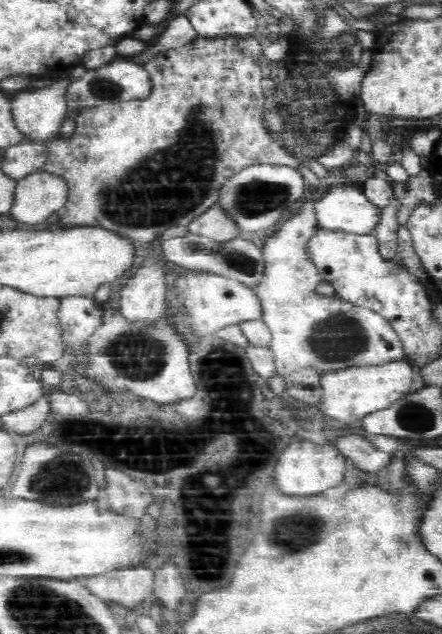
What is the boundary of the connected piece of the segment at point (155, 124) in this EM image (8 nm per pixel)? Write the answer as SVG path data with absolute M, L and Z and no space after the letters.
M259 35L250 36L224 36L223 38L199 39L192 43L168 51L166 55L156 57L148 65L144 65L152 80L152 93L148 99L138 102L121 102L115 106L85 107L75 118L75 130L71 136L52 140L48 144L48 161L41 168L46 172L63 177L68 182L69 194L66 203L57 211L58 223L54 228L72 230L82 227L104 227L109 231L122 235L128 239L140 239L140 241L150 242L154 237L161 236L170 227L187 226L202 215L209 207L212 207L220 198L220 189L236 177L240 171L246 167L254 165L278 165L284 164L293 166L293 159L287 157L286 153L276 145L277 142L266 132L263 127L263 115L270 108L270 99L262 92L262 71L256 64L259 53L263 47L260 46Z

